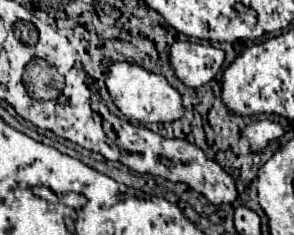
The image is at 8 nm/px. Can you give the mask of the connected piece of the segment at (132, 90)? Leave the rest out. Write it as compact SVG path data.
M127 62L111 64L107 68L107 88L115 102L115 106L133 120L139 122L171 122L181 116L181 96L167 84L167 80L159 74L149 74L139 66L131 66Z

